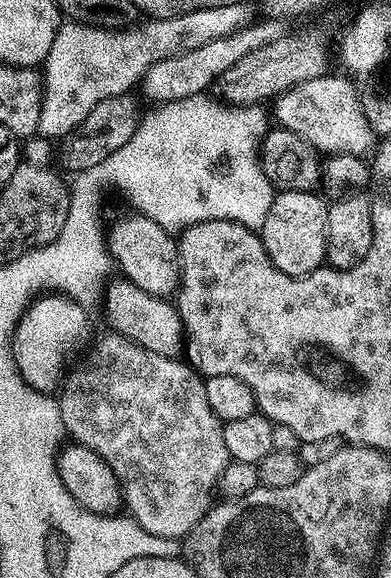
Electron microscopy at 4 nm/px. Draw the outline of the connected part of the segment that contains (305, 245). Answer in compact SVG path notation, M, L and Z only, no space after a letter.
M280 191L273 196L270 211L266 211L266 223L262 223L258 232L261 243L266 247L266 255L270 255L278 271L291 277L304 277L325 264L328 207L329 202L316 191Z

